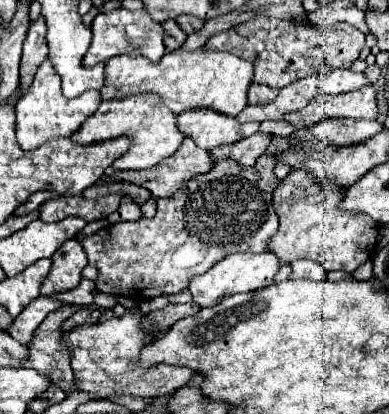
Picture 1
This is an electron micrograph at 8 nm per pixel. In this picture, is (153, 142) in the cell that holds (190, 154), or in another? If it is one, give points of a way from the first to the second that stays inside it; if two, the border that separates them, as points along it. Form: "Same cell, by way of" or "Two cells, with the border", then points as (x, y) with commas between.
Two cells, with the border (112, 170), (140, 170), (155, 167), (158, 163), (171, 157), (178, 150), (178, 147), (182, 145), (185, 137)

